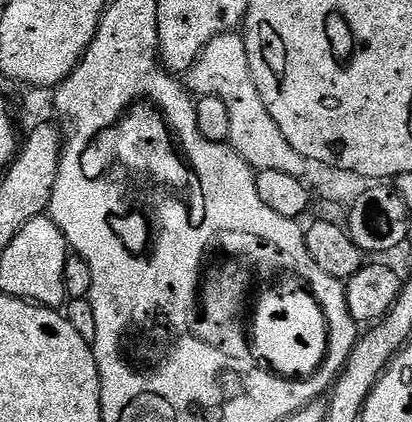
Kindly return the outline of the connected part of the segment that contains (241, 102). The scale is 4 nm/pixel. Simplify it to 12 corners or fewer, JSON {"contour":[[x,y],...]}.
{"contour":[[243,34],[187,72],[193,96],[230,109],[228,143],[252,170],[304,179],[310,164],[270,117]]}

